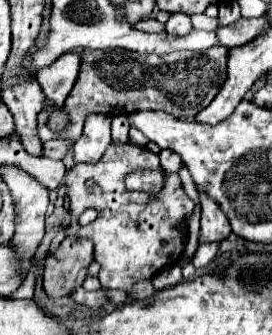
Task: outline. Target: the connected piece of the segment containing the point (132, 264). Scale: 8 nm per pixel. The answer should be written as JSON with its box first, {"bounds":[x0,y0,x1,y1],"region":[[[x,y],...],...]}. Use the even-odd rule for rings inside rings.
{"bounds":[63,143,193,293],"region":[[[111,143],[105,151],[105,155],[97,163],[81,163],[75,165],[63,179],[63,185],[67,185],[67,193],[71,197],[71,213],[81,215],[87,207],[95,207],[101,211],[99,219],[93,221],[87,227],[79,229],[79,237],[87,237],[95,243],[95,261],[101,265],[99,281],[107,289],[119,289],[125,293],[131,293],[135,283],[151,279],[159,269],[175,263],[179,255],[185,249],[187,243],[187,221],[193,211],[193,201],[187,197],[187,193],[181,187],[179,175],[165,175],[165,187],[157,197],[145,195],[145,193],[133,193],[125,189],[123,179],[137,169],[159,169],[159,157],[151,153],[149,149],[143,149],[135,143],[125,143],[123,147],[117,147]]]}

